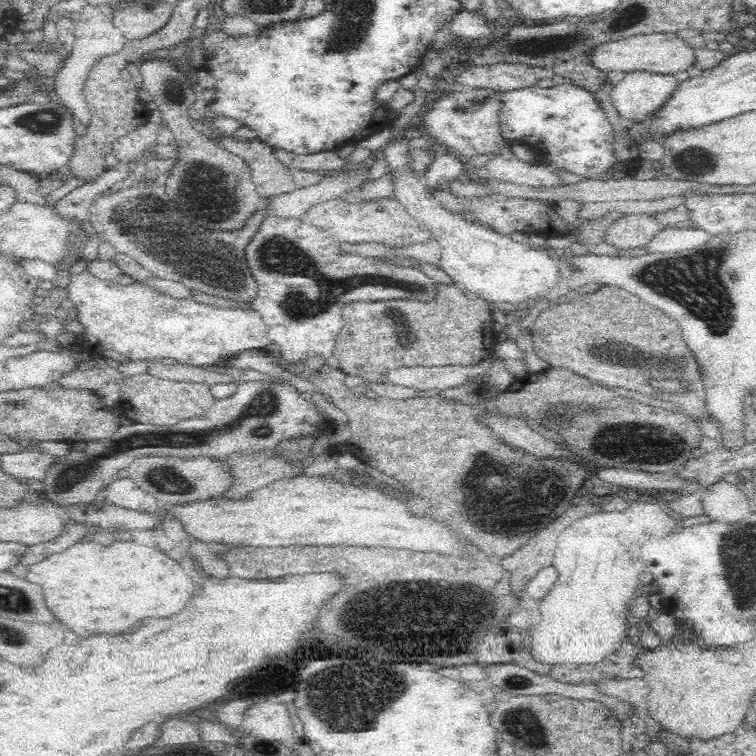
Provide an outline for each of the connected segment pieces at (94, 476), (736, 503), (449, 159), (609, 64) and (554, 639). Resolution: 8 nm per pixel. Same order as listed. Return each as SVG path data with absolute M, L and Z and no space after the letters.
M275 378L274 382L266 382L266 381L244 381L237 385L237 389L235 393L230 395L227 398L218 399L207 411L204 411L200 416L194 418L187 418L177 422L173 425L155 425L155 424L144 424L144 423L134 423L128 425L122 425L118 431L114 432L110 438L105 438L101 441L88 441L87 443L80 446L72 446L70 448L70 452L62 457L58 457L58 462L54 465L50 465L48 468L48 472L46 472L46 478L44 478L44 491L48 500L54 505L58 505L58 507L64 507L67 509L68 507L73 507L76 505L80 505L85 507L86 505L92 505L92 502L95 502L96 496L100 490L102 490L102 484L106 485L115 480L117 473L122 469L128 469L128 466L133 462L134 459L144 456L169 456L182 458L184 461L192 460L192 458L200 458L203 456L211 457L212 459L222 460L226 459L227 456L230 456L233 452L238 452L238 450L258 450L258 448L275 448L279 442L282 440L288 440L288 438L296 438L296 436L306 436L306 434L318 434L318 437L324 432L327 431L327 427L324 426L324 430L319 430L318 424L320 424L320 415L318 415L318 411L314 406L312 401L306 401L300 396L300 391L296 389L292 384L288 384L286 380L282 380L280 378Z
M726 481L715 483L700 496L704 505L703 514L706 514L710 521L734 523L751 512L747 495Z
M449 148L437 149L434 157L425 172L426 183L431 190L448 190L454 180L462 177L460 157Z
M672 33L639 34L611 43L596 48L592 54L592 64L605 73L646 70L673 75L694 66L696 62L696 49L688 46L684 38L674 36Z
M644 491L640 496L628 498L630 506L622 511L599 511L576 520L570 528L566 528L558 536L557 545L553 553L554 568L558 570L558 582L546 598L542 598L540 606L540 620L529 628L529 646L531 655L539 663L547 664L592 664L600 662L616 650L616 644L626 632L626 604L632 598L638 576L644 570L641 560L640 545L648 537L660 537L672 533L676 519L661 503L657 494Z

